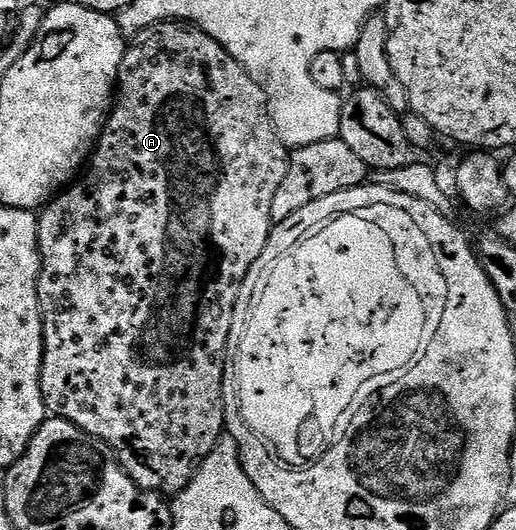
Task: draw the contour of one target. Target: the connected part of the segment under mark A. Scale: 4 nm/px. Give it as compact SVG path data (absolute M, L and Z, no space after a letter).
M162 22L144 28L139 35L132 37L117 82L119 95L110 111L105 131L93 149L89 173L87 168L76 183L54 196L37 216L37 249L41 252L37 293L45 339L41 389L46 409L54 417L71 421L88 436L112 448L125 473L140 488L146 492L176 494L193 481L193 475L207 454L215 450L225 432L223 382L228 336L242 299L241 286L252 263L263 254L263 246L267 246L269 232L274 226L271 202L275 202L275 190L279 190L279 182L283 182L287 174L290 149L277 137L269 113L269 98L259 82L255 82L255 78L251 78L251 74L247 74L247 70L243 70L243 66L239 66L239 62L215 42L215 38L192 24Z

